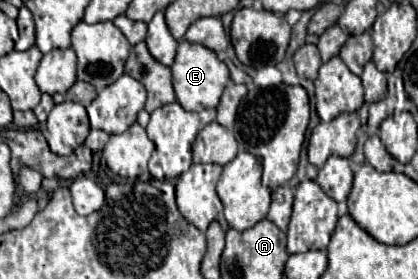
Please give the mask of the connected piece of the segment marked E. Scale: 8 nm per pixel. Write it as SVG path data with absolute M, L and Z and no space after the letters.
M189 40L179 42L175 62L171 64L171 72L173 72L173 88L175 88L177 102L185 110L195 110L195 112L205 110L205 108L215 108L225 90L225 84L229 82L229 70L215 56L215 52L201 44L193 44Z

